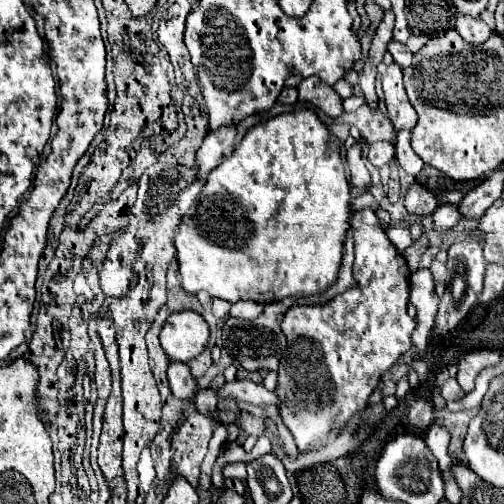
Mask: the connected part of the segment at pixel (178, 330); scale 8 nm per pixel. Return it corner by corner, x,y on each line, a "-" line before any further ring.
182,310
172,316
168,316
162,332
160,332
160,344
170,360
188,362
196,358
208,342
208,324
206,320
192,312

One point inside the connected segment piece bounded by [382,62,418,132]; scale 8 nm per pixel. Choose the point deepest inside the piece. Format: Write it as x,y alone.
403,116

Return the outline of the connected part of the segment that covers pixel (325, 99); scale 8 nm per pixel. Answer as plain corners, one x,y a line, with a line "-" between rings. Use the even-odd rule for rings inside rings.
316,76
304,78
300,82
298,100
300,102
310,102
312,106
320,108
330,118
338,118
342,114
342,98
334,92
332,86
316,80

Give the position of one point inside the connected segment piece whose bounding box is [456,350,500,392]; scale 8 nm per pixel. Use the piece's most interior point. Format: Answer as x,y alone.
470,364

